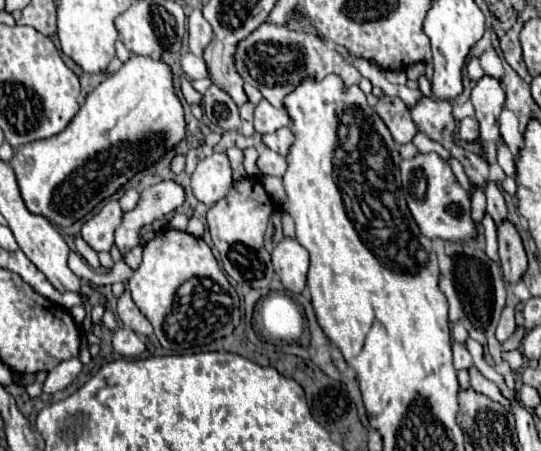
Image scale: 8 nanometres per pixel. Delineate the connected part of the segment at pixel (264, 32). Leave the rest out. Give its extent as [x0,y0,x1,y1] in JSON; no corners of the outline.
[236,23,362,109]

